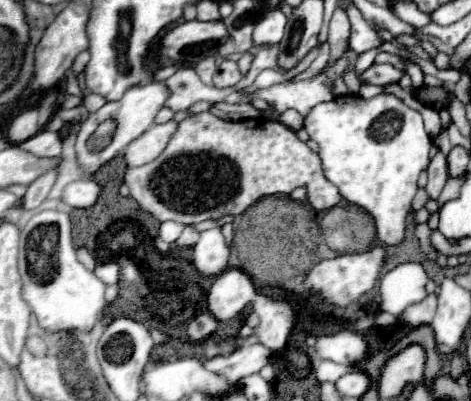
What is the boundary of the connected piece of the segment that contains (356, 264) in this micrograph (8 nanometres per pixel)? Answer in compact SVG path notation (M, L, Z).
M376 247L376 249L370 249L366 253L350 253L350 255L340 255L336 259L326 259L322 263L318 263L310 273L308 273L308 279L306 279L306 287L316 291L326 303L332 303L332 305L350 305L354 301L358 301L360 295L364 295L366 291L370 291L380 275L380 269L382 269L382 263L384 263L384 249Z

